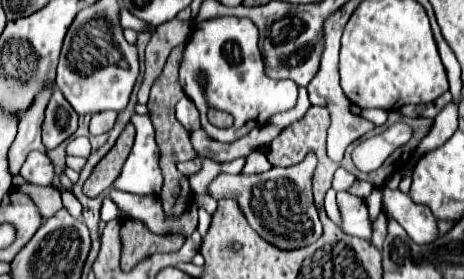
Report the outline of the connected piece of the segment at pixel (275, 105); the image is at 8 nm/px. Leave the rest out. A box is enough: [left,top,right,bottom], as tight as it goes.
[179,16,299,142]

